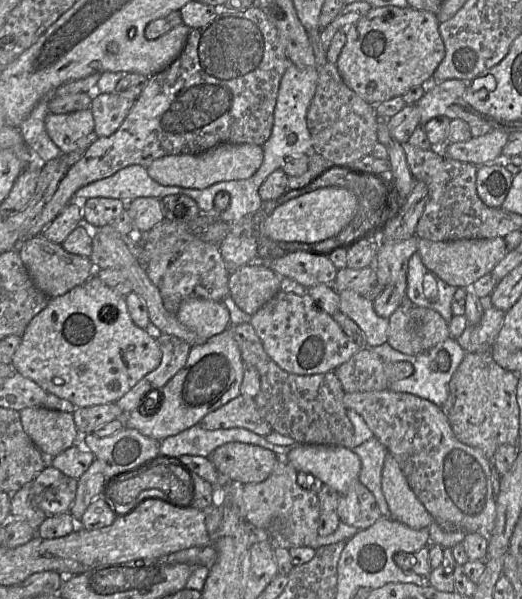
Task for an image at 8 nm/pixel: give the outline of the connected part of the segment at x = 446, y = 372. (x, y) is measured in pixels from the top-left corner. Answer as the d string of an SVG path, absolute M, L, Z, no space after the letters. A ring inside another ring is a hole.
M447 338L442 344L439 344L427 351L416 355L406 355L398 352L389 345L388 342L375 346L371 350L376 353L385 362L409 362L413 366L413 373L403 379L389 383L388 389L396 393L408 393L426 399L438 407L442 407L449 395L449 382L453 373L458 368L465 356L465 350L458 344L457 340ZM448 354L441 364L440 359Z

